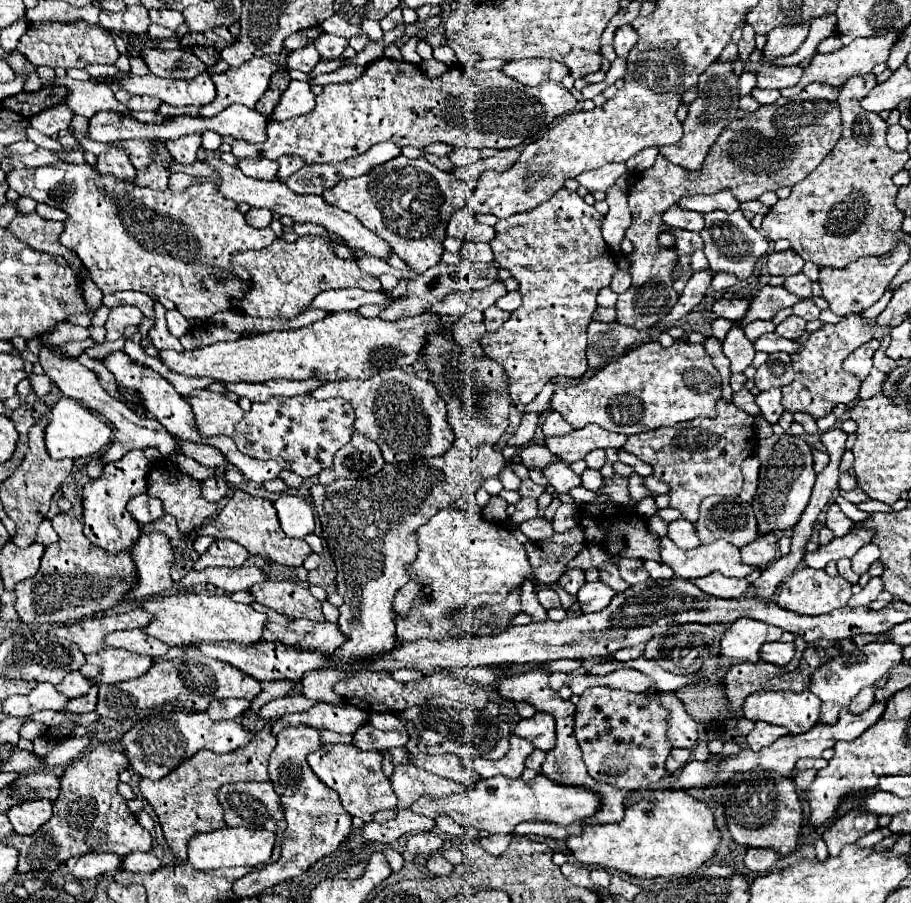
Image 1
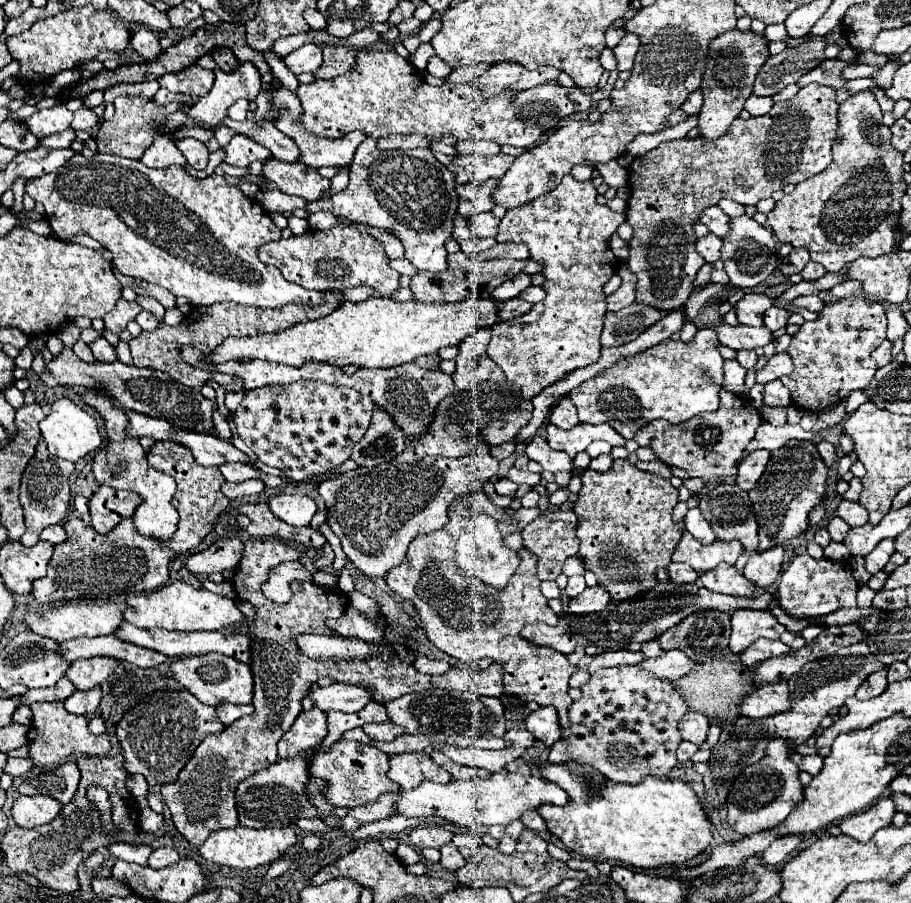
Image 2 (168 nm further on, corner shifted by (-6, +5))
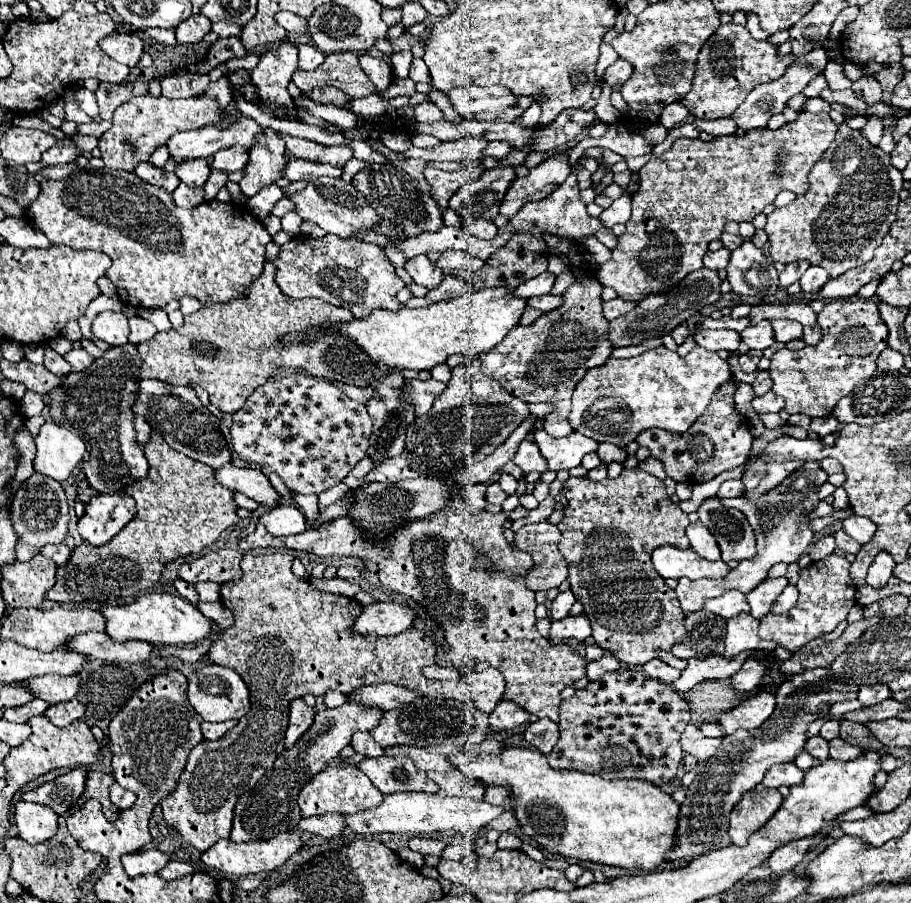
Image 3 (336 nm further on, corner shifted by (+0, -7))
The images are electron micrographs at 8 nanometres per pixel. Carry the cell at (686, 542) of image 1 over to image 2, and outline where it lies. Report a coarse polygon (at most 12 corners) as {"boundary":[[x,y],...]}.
{"boundary":[[700,508],[688,510],[684,522],[688,532],[702,544],[716,540],[712,526]]}

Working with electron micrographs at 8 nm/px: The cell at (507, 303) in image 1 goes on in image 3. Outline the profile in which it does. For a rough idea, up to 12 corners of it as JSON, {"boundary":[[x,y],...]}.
{"boundary":[[546,294],[530,298],[528,306],[542,312],[558,308],[562,296]]}

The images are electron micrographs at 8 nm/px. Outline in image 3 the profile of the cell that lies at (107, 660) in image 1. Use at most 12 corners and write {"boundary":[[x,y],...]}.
{"boundary":[[80,674],[26,680],[50,702],[68,702],[80,690]]}

